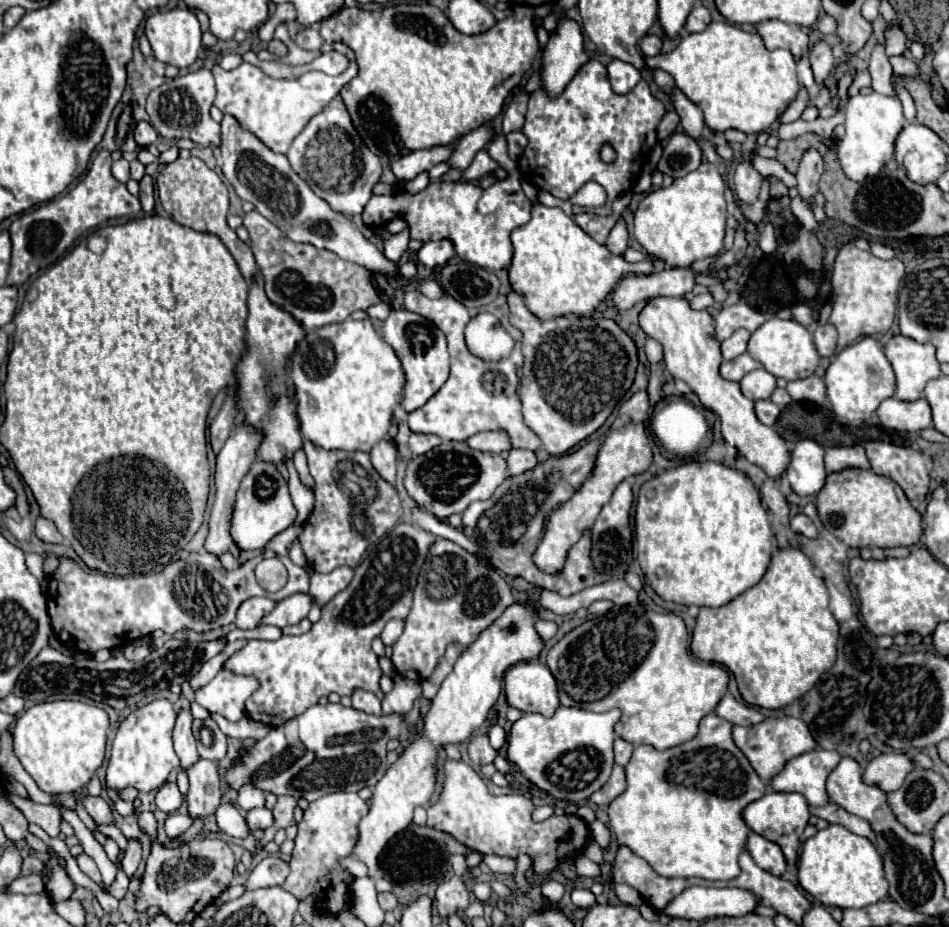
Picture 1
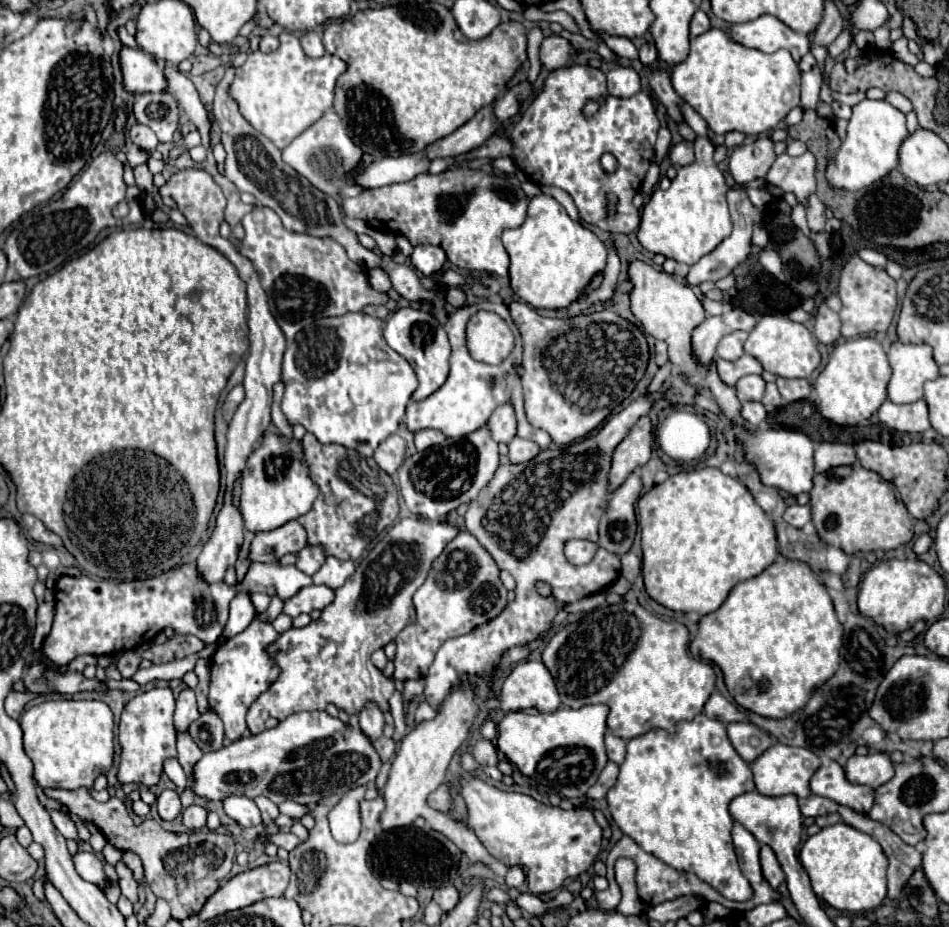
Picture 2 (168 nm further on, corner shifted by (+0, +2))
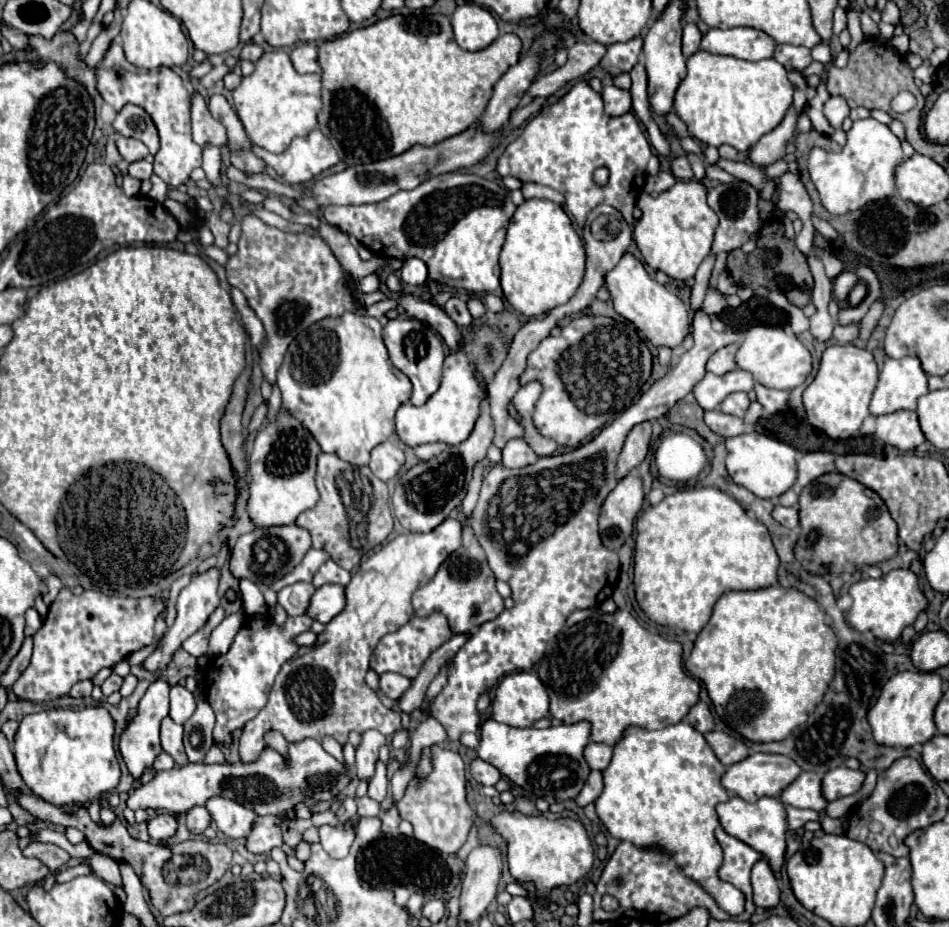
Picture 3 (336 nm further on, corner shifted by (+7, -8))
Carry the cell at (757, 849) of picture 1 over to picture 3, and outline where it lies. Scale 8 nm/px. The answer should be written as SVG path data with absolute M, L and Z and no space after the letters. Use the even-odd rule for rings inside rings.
M760 859L752 867L752 887L754 887L754 903L758 907L770 909L780 903L780 887L766 859Z

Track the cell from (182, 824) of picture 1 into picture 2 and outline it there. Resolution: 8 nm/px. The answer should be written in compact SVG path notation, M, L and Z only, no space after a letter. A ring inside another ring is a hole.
M191 805L183 811L183 825L189 829L201 829L207 823L207 809L199 805Z

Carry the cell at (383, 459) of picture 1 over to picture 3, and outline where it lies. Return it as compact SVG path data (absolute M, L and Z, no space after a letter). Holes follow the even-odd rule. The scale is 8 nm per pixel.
M384 441L380 443L380 447L372 451L372 459L368 467L378 479L390 481L398 475L402 465L404 465L404 451L392 441Z

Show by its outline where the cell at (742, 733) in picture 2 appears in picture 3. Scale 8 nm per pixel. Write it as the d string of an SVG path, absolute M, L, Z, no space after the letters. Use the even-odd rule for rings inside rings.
M710 731L704 737L710 743L710 747L714 749L716 757L728 767L748 757L748 747L744 745L744 741L732 737L724 731Z

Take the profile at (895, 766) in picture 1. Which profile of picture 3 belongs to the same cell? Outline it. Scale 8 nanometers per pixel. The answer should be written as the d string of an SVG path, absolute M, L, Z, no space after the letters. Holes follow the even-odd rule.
M836 767L828 771L822 779L822 793L828 801L834 801L838 797L854 795L862 789L866 779L866 773L860 769L848 769L848 767Z

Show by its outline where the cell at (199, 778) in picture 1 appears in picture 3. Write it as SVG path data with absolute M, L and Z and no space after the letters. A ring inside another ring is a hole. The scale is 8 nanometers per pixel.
M170 717L164 719L162 729L160 729L162 749L164 749L164 751L176 761L176 765L180 765L180 767L188 763L188 757L186 757L186 751L184 751L184 745L182 745L182 733L184 733L184 727L182 727L182 725L172 723Z

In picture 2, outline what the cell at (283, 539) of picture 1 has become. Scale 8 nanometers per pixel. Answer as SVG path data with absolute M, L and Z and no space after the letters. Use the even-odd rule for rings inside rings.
M287 521L285 525L257 533L249 547L249 561L271 563L287 553L299 553L307 545L307 531L299 521Z

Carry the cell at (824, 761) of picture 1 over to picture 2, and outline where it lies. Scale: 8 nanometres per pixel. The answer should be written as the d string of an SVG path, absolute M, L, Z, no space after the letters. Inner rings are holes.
M773 743L765 753L761 753L753 763L749 763L749 769L753 771L753 777L755 777L755 789L761 795L777 797L777 795L793 793L797 797L809 797L811 795L809 781L811 781L811 775L819 769L819 765L821 765L819 757L809 749Z

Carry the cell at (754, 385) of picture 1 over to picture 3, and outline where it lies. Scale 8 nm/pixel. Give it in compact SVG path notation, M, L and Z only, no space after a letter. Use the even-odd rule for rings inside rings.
M738 391L738 393L728 395L728 397L722 401L722 405L720 405L722 413L740 415L740 417L744 417L744 413L746 413L748 407L750 407L750 399L748 399L748 393L744 393L744 391Z

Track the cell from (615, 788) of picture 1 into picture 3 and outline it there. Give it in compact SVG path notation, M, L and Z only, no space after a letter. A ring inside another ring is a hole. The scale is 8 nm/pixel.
M592 771L590 777L588 777L588 781L586 781L586 785L584 785L584 789L582 789L580 795L576 797L576 803L578 803L580 807L586 807L586 805L594 803L594 801L598 799L598 795L602 793L602 789L604 789L602 773L600 773L600 771Z

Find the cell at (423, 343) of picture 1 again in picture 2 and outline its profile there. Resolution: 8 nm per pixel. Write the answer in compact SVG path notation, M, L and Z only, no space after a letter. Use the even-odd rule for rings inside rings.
M413 307L397 309L387 319L385 339L391 345L391 349L395 349L399 355L403 355L409 361L409 365L415 369L415 375L419 379L419 387L415 389L411 399L421 401L445 383L447 373L449 373L451 347L449 347L447 333L443 329L443 325L439 325L439 321L431 313L425 313L425 311L419 311L419 309L413 309Z

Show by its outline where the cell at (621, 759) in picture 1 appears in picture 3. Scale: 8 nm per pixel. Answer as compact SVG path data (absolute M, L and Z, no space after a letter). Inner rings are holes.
M592 741L592 743L588 743L588 747L584 749L584 757L588 759L588 765L590 765L592 769L604 771L604 769L610 765L610 759L612 759L612 747Z

